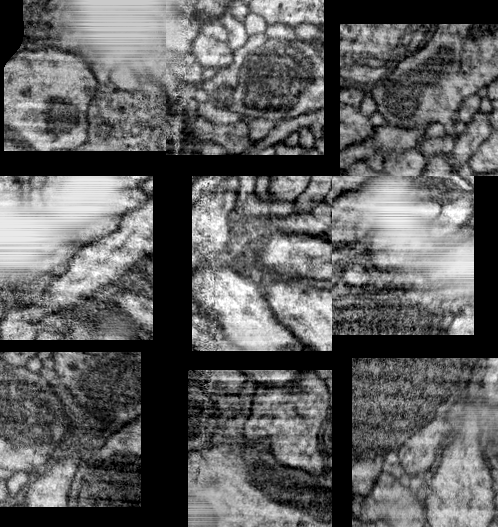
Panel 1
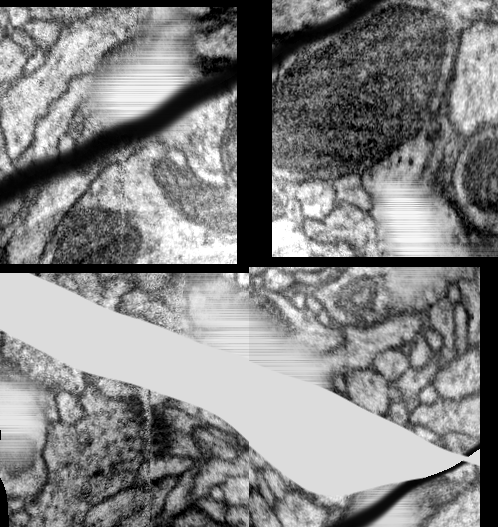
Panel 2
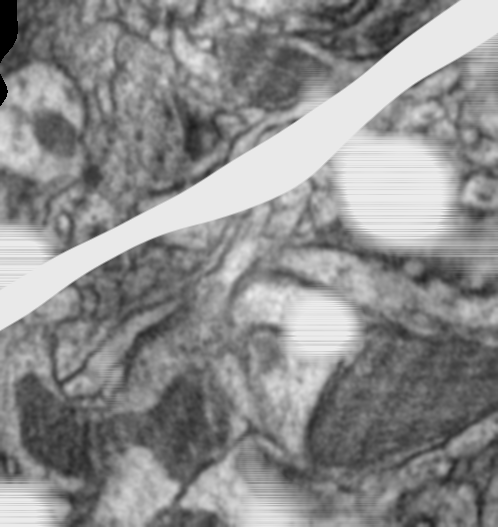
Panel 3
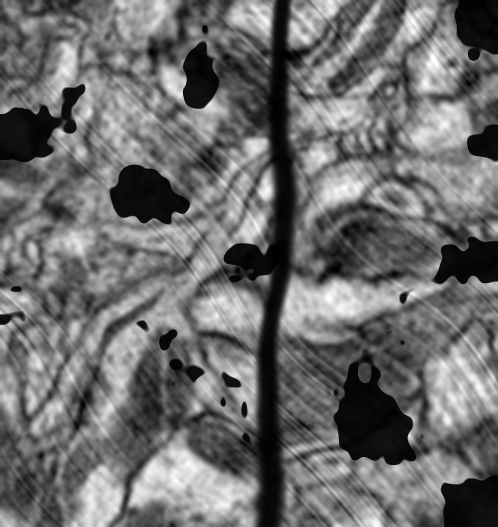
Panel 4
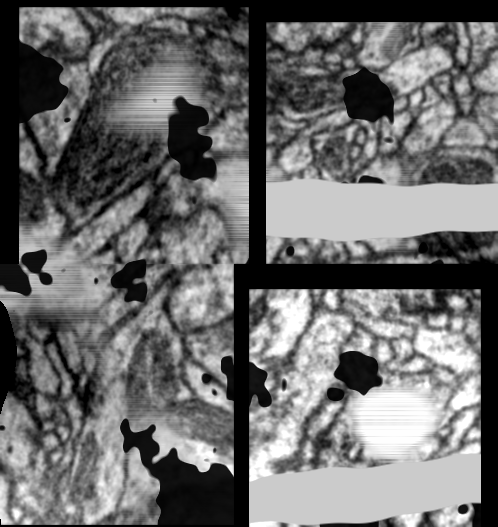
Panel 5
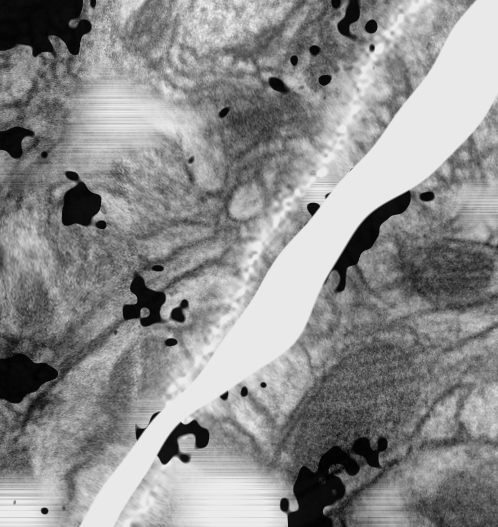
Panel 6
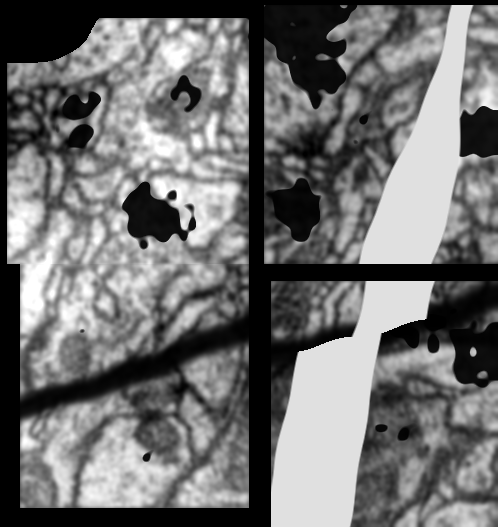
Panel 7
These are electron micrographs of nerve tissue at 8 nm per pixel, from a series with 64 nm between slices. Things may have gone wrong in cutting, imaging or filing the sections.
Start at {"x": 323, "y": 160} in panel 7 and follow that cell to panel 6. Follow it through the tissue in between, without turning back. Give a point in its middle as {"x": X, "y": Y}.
{"x": 268, "y": 58}

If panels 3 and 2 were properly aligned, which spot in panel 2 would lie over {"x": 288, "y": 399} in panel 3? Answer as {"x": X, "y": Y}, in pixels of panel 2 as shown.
{"x": 195, "y": 120}

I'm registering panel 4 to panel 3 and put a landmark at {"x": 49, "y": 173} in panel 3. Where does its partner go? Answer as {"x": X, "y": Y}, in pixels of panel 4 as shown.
{"x": 8, "y": 204}

